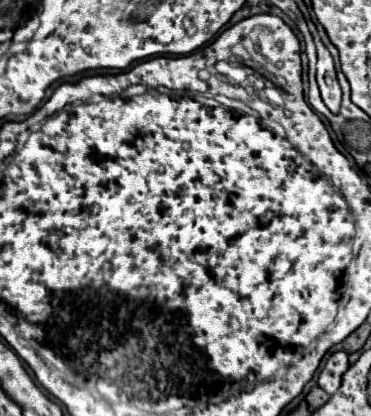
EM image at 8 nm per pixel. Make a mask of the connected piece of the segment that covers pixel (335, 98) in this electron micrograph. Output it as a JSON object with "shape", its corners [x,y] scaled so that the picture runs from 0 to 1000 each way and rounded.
{"shape":[[[846,89],[852,99],[852,123],[857,123],[857,209],[868,224],[868,243],[895,272],[916,267],[916,243],[922,243],[922,219],[906,190],[900,171],[900,147],[889,137],[889,123],[873,113],[863,89]]]}

